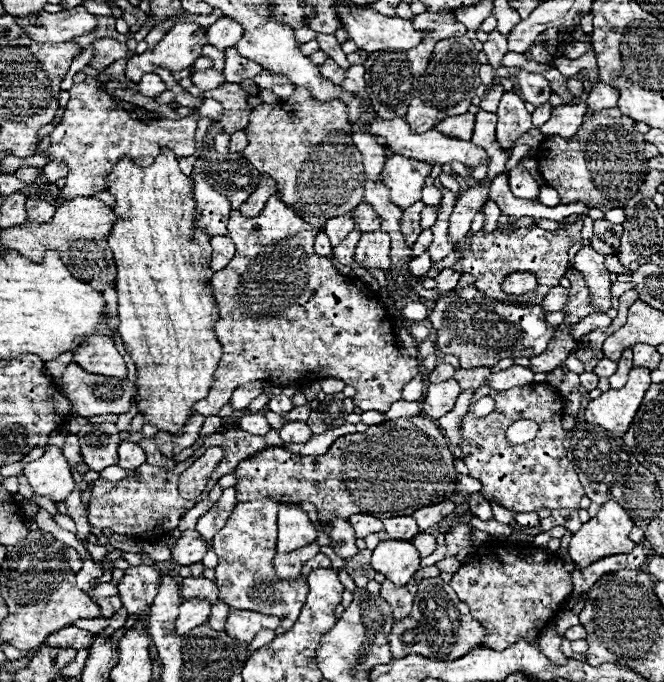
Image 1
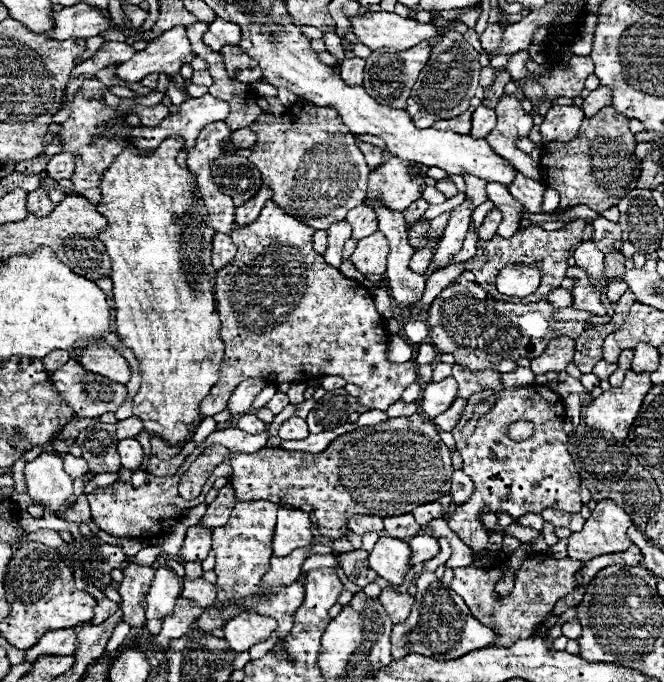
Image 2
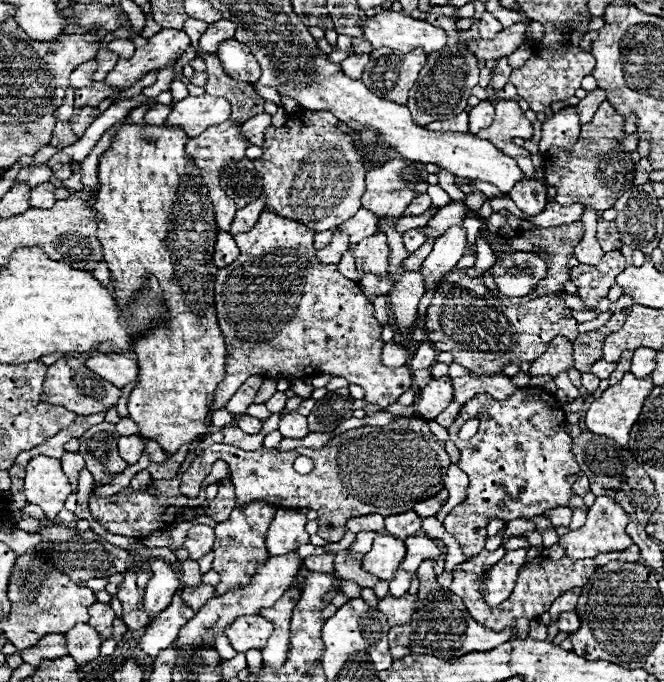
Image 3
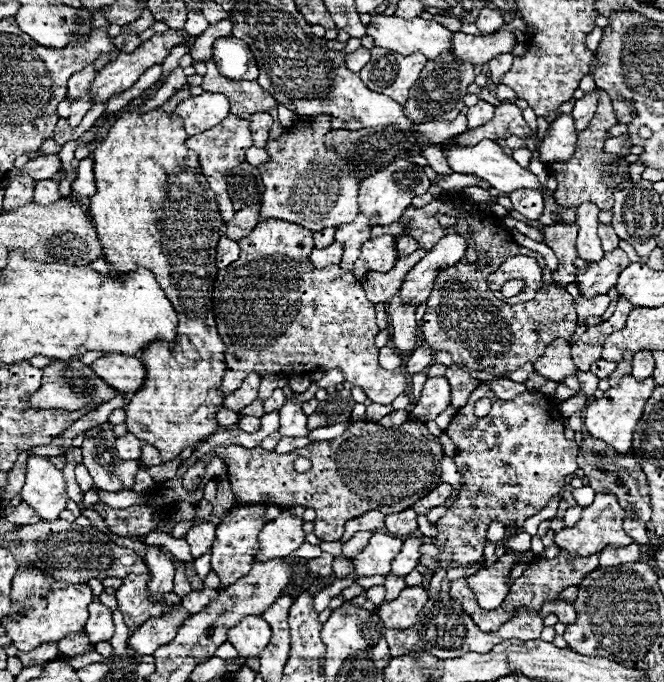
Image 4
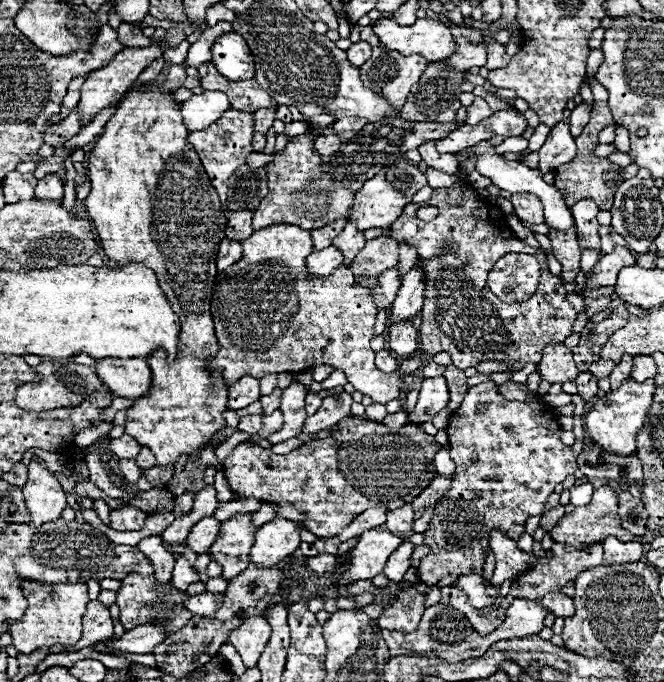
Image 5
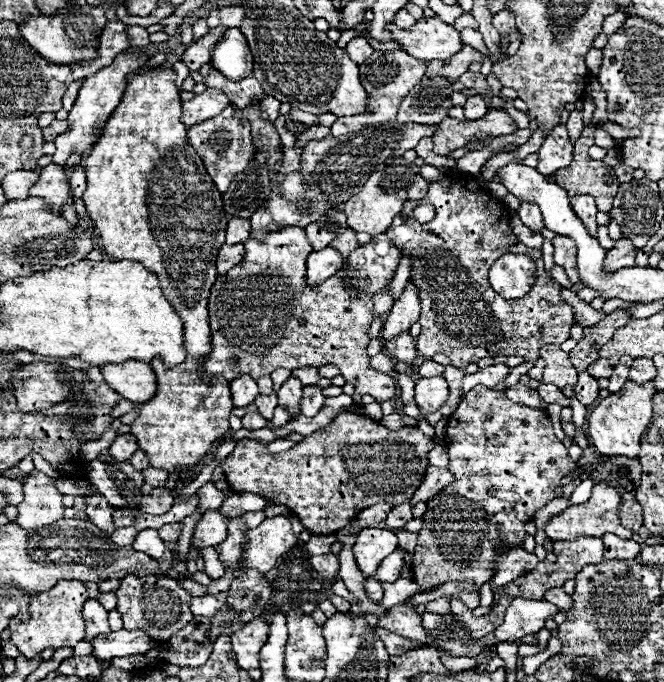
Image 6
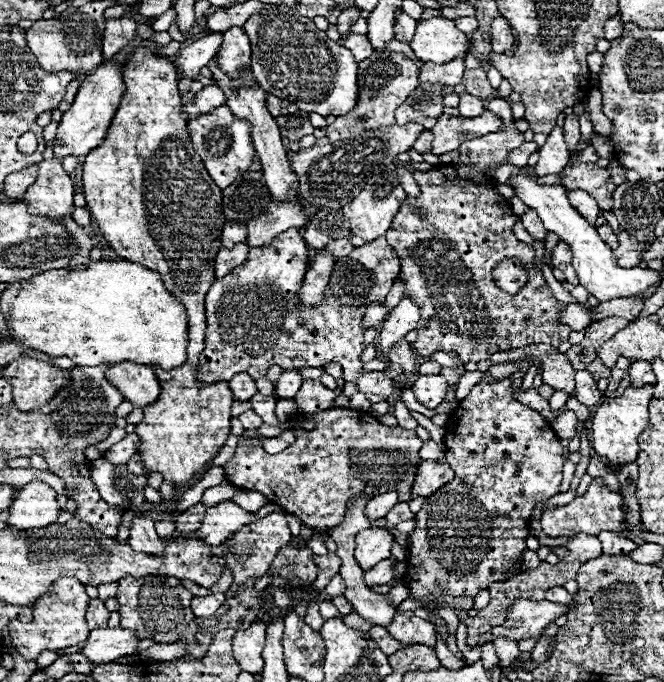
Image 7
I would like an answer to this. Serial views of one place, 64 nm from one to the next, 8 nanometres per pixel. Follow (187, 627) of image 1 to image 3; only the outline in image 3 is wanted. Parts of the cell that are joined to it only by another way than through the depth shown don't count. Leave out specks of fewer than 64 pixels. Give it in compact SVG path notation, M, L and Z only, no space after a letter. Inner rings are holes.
M176 592L172 604L170 604L154 622L150 622L150 624L146 626L146 634L138 640L140 648L142 648L148 656L156 658L156 654L158 654L160 650L168 648L168 646L176 640L176 636L180 634L180 628L182 628L192 616L196 616L196 612L192 612L192 608L188 608L188 606L184 604L184 600L182 600L182 598L178 596L178 592Z

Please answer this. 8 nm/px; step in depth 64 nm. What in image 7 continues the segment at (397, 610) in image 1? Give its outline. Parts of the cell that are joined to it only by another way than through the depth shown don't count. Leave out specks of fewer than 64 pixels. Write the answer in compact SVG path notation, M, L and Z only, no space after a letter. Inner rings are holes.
M396 612L386 630L404 644L428 644L432 648L436 646L434 626L418 618L414 612Z

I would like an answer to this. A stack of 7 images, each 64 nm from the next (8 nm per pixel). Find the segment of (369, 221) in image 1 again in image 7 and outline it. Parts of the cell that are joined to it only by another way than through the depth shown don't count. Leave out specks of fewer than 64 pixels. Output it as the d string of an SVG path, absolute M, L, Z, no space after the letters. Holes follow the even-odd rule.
M340 238L340 240L332 240L326 244L328 252L334 252L334 258L342 258L348 256L348 252L352 252L354 244L350 242L350 238Z

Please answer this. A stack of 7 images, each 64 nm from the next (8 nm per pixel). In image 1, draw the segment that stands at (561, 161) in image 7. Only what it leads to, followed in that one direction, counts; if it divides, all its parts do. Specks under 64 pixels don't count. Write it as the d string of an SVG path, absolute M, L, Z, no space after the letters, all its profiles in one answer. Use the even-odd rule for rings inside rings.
M584 102L580 104L564 104L564 106L556 106L552 110L550 120L540 126L540 132L546 136L562 136L562 138L570 138L578 132L582 118L586 114Z

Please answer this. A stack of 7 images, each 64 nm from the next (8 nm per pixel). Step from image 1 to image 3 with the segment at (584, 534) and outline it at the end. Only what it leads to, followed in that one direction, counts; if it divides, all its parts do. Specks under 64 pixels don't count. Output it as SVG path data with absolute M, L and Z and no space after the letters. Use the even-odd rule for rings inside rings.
M598 496L594 506L588 510L586 524L578 530L568 532L566 536L560 536L560 544L566 548L566 554L572 560L594 558L600 552L620 552L632 544L632 538L626 534L626 524L628 514L610 496Z

